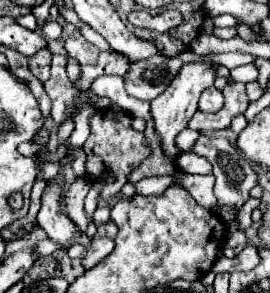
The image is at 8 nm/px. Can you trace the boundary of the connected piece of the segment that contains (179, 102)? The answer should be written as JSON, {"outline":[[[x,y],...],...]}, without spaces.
{"outline":[[[197,61],[197,63],[185,63],[185,67],[181,69],[181,73],[169,83],[169,89],[165,89],[165,93],[161,93],[161,97],[151,101],[151,115],[155,119],[155,131],[163,137],[163,147],[167,151],[167,155],[177,157],[181,151],[175,147],[175,137],[179,131],[183,131],[189,123],[189,119],[193,117],[193,113],[197,111],[197,101],[199,95],[213,85],[217,75],[217,67],[213,61]]]}

